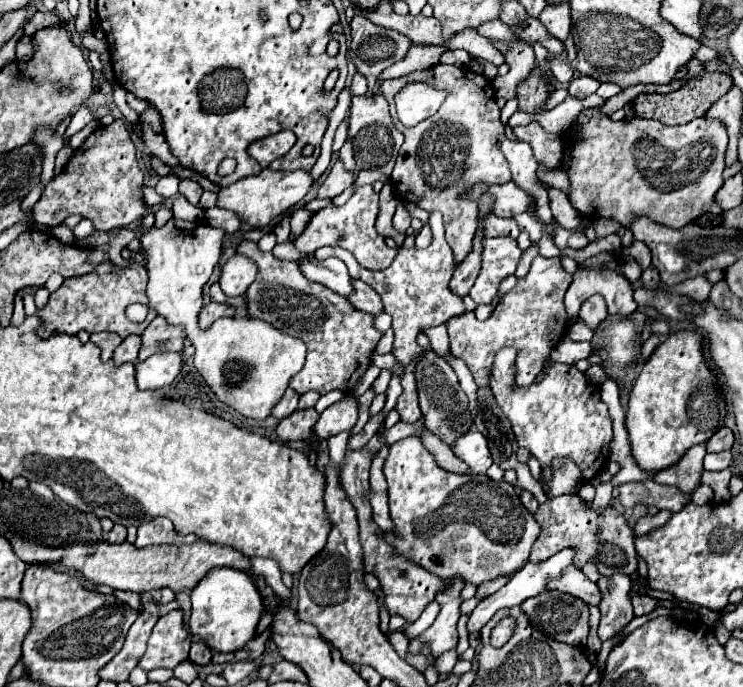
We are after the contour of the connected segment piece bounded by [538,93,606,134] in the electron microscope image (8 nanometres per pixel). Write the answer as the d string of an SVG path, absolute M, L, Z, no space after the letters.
M596 93L583 100L568 95L566 100L554 109L540 113L538 123L546 132L561 134L571 127L572 121L583 109L602 106L605 102L606 100Z

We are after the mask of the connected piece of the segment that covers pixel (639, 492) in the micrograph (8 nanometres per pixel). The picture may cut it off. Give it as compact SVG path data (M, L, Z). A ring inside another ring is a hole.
M651 478L619 486L619 502L625 508L633 508L637 504L645 504L645 506L657 506L659 510L677 512L677 510L683 508L683 504L689 498L691 498L689 494L683 496L677 488L661 486L661 484L653 482Z

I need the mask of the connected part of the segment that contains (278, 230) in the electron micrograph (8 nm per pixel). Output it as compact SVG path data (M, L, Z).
M283 216L277 226L273 228L273 232L277 234L277 242L287 242L289 240L289 222L291 222L291 216Z

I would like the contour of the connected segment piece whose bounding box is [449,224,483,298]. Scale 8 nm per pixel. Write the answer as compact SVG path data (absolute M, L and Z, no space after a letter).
M479 224L473 254L469 254L469 258L461 266L457 266L457 270L455 270L455 274L449 282L449 288L461 298L469 294L469 288L473 286L473 282L479 274L479 268L481 268L481 240L483 240L483 234L481 234L481 224Z

